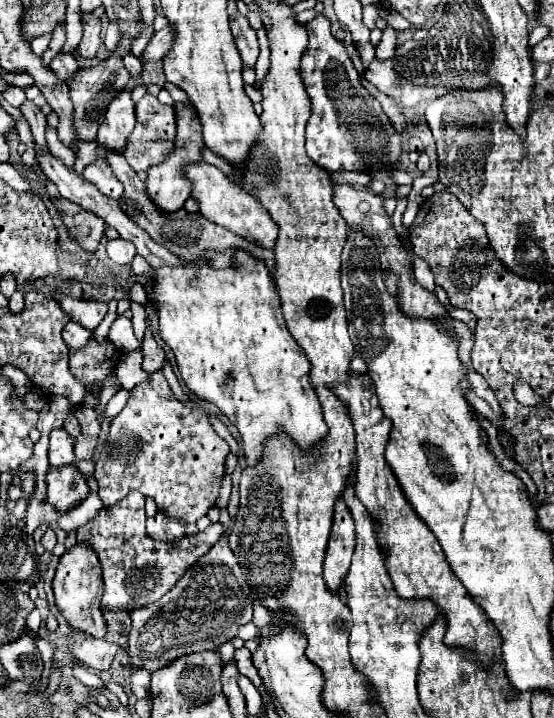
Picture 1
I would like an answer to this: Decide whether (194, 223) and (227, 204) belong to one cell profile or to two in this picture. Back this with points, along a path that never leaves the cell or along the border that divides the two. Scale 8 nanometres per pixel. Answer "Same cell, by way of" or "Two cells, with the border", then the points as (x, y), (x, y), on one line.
Two cells, with the border (198, 212), (204, 215), (204, 218), (232, 231), (235, 235), (239, 235), (239, 237), (246, 239), (249, 243), (254, 243), (257, 247), (273, 250)

